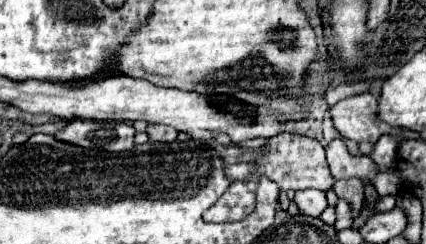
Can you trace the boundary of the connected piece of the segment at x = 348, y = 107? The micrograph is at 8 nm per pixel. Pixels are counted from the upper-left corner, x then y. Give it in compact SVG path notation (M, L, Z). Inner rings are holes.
M364 92L364 94L356 94L334 104L330 108L330 116L336 130L344 138L354 140L354 142L374 144L384 134L392 134L392 136L400 134L402 128L392 128L378 120L376 108L378 108L378 100L370 92Z

